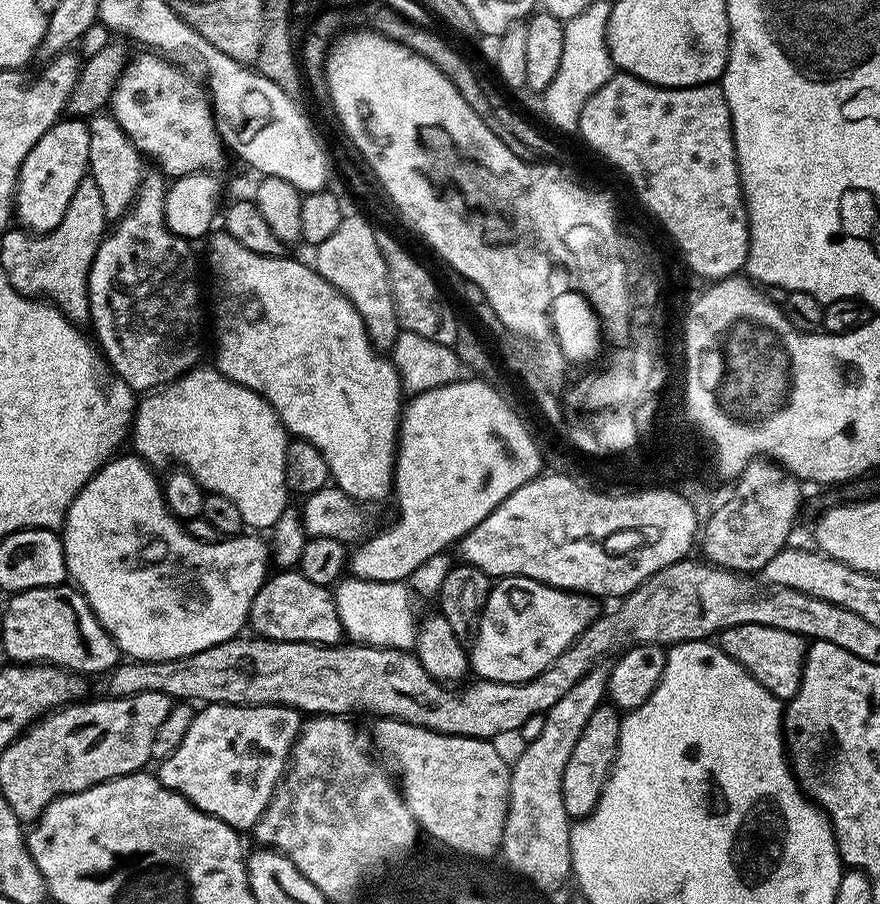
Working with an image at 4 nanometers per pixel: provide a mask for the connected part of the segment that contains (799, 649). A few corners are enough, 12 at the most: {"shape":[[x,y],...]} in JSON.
{"shape":[[739,624],[718,647],[782,702],[798,694],[809,641]]}

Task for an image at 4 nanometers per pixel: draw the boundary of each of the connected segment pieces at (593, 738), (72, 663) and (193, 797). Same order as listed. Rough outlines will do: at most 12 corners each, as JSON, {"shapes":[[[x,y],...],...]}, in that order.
{"shapes":[[[605,702],[562,770],[573,821],[598,806],[616,761],[621,713]],[[79,588],[15,593],[4,652],[107,673],[120,647]],[[204,704],[162,786],[255,829],[300,737],[281,704]]]}

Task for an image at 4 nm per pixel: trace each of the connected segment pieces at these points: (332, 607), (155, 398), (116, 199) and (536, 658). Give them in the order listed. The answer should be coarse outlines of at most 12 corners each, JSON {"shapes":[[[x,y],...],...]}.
{"shapes":[[[269,575],[248,612],[266,640],[339,644],[333,589]],[[197,366],[136,405],[130,444],[230,498],[252,530],[290,506],[290,437]],[[112,115],[89,116],[105,221],[127,214],[146,160]],[[499,579],[470,668],[521,684],[601,615],[599,599]]]}

